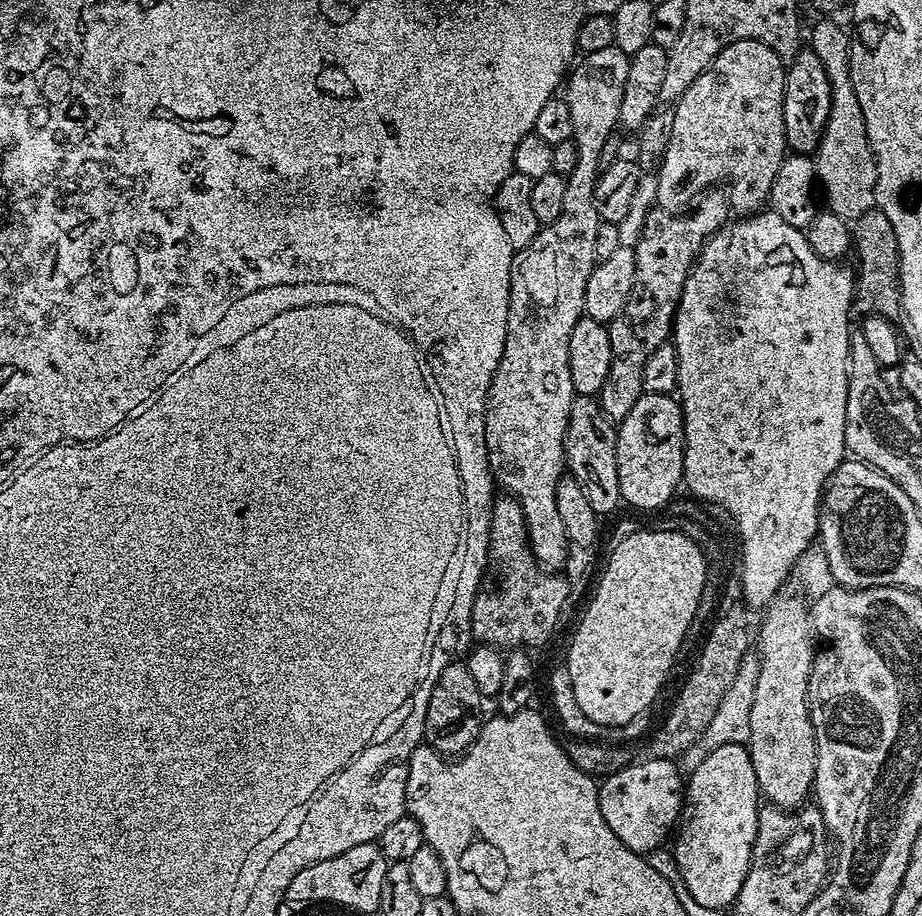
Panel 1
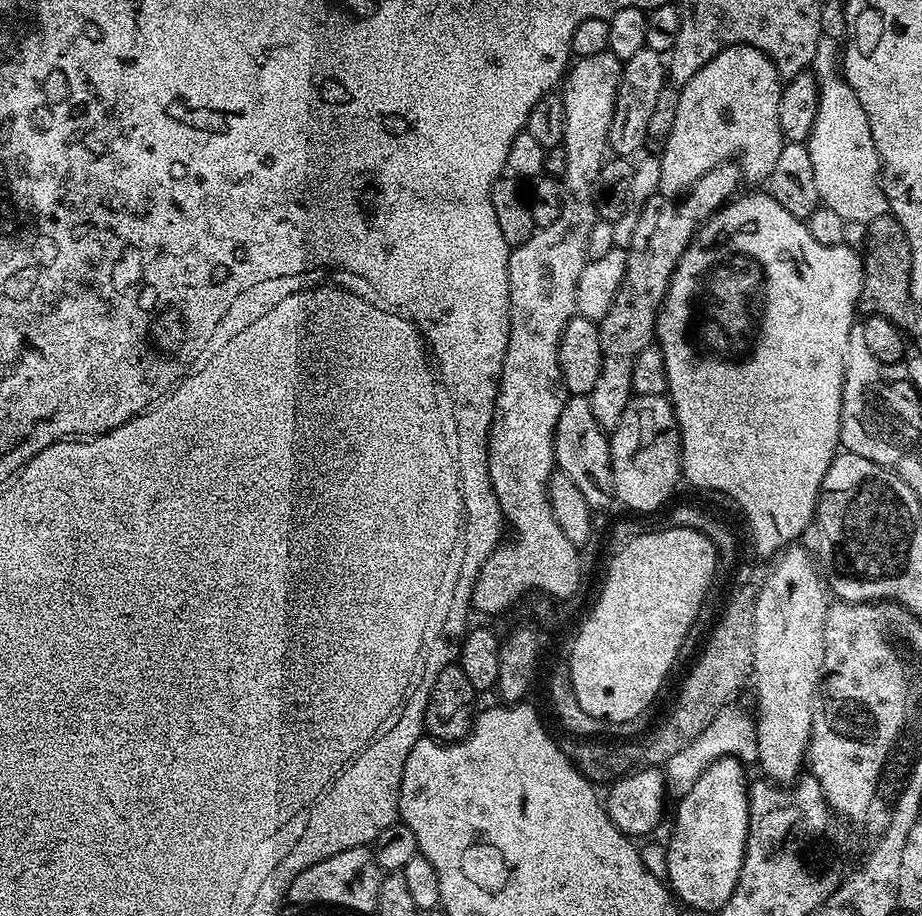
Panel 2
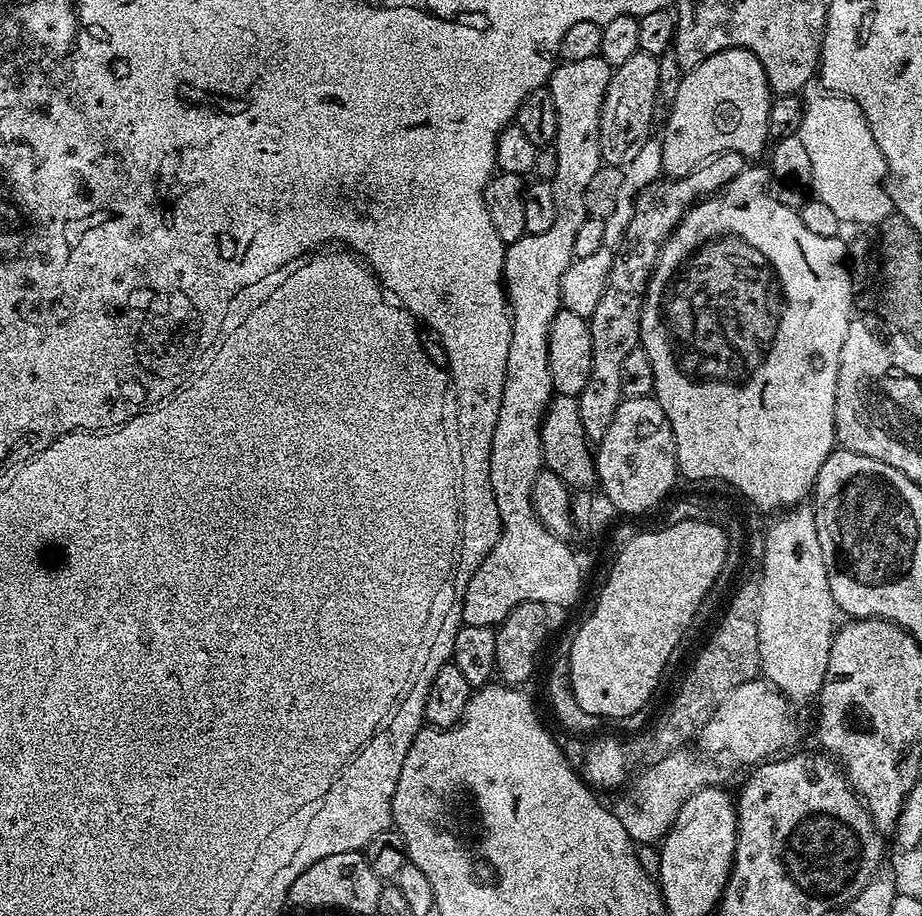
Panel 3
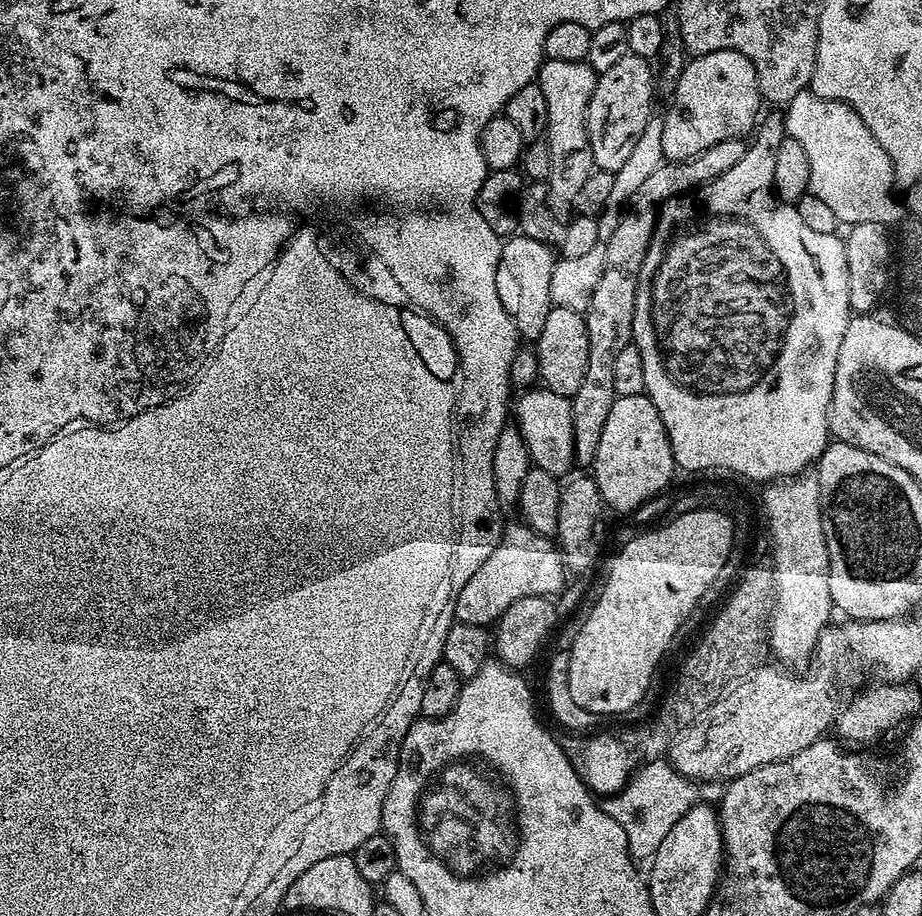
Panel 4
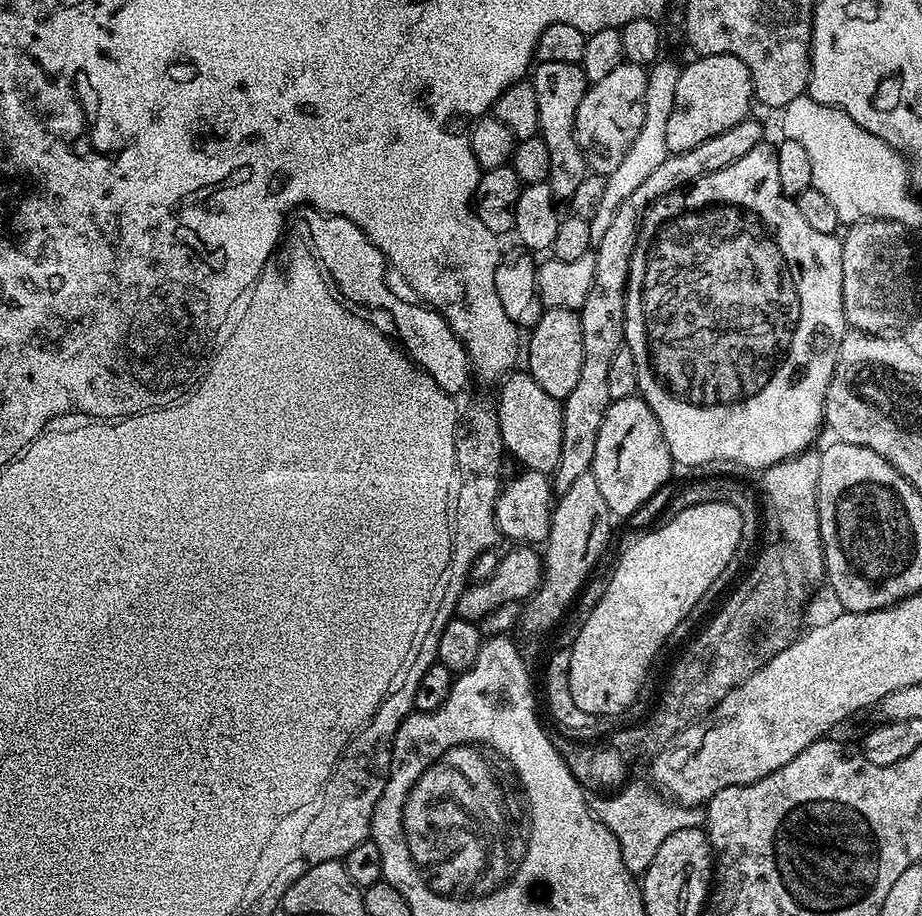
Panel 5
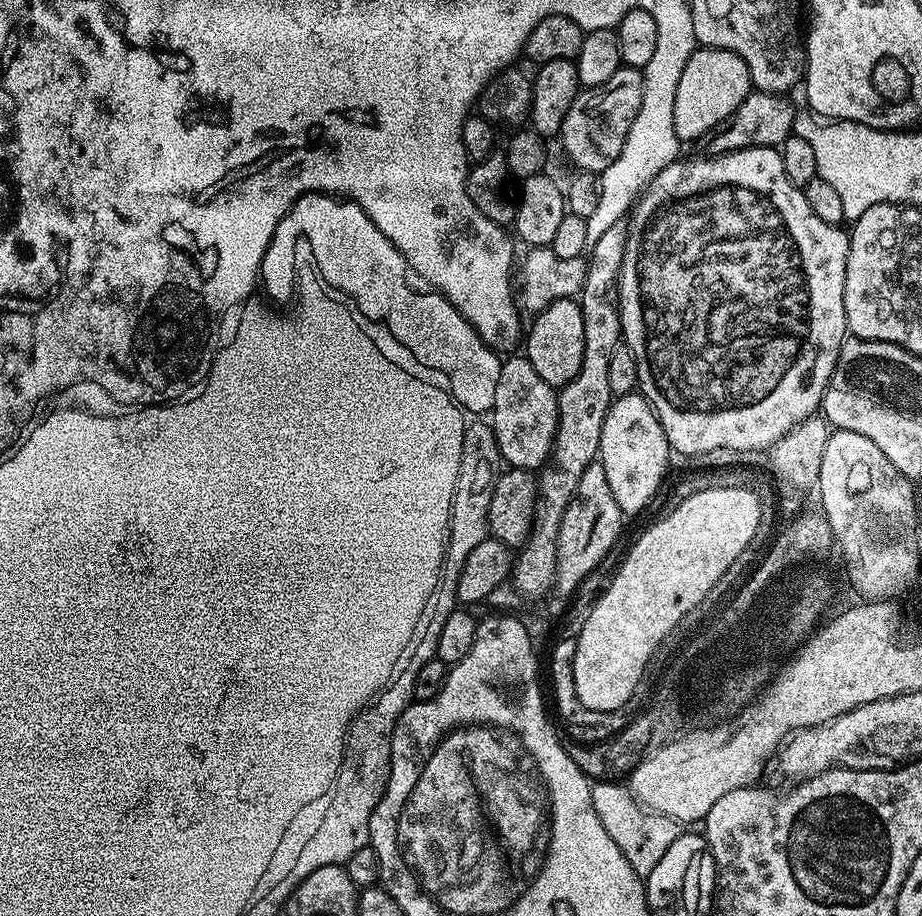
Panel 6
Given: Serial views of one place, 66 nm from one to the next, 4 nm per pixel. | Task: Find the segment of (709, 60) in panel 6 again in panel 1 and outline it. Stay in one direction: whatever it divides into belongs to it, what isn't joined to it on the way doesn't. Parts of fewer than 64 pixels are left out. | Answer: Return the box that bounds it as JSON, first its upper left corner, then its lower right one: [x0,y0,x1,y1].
[656,40,790,217]

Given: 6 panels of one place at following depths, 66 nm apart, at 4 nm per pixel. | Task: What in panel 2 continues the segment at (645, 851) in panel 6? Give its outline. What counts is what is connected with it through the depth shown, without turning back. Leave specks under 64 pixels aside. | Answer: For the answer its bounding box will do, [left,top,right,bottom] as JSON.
[662,706,758,798]

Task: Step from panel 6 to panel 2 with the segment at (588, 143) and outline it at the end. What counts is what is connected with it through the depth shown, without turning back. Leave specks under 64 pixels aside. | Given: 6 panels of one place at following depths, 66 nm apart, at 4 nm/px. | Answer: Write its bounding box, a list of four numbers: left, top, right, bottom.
[608,47,666,158]

